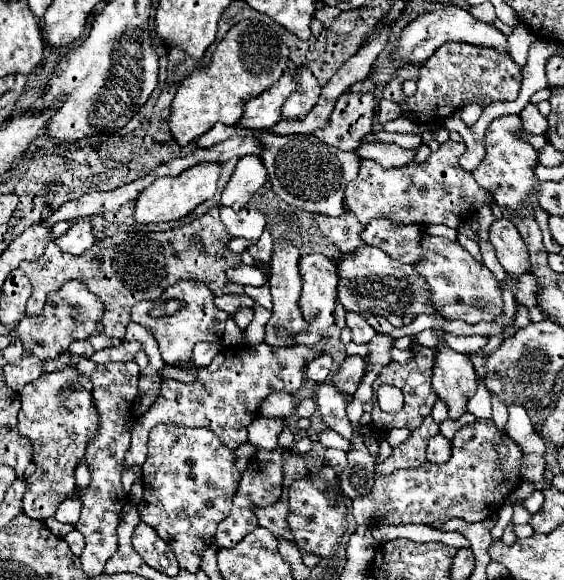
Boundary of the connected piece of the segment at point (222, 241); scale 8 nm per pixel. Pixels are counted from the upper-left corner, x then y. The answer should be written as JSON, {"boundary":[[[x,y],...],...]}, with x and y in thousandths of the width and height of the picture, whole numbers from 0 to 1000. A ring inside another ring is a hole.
{"boundary":[[[378,357],[356,378],[289,402],[257,402],[236,395],[229,402],[215,398],[200,409],[176,412],[147,440],[112,436],[90,416],[69,447],[41,450],[34,457],[59,491],[59,505],[48,519],[48,543],[69,543],[83,519],[83,505],[108,498],[112,484],[140,481],[161,495],[161,502],[186,522],[186,543],[179,550],[186,574],[193,581],[218,584],[222,564],[232,553],[232,526],[250,516],[282,512],[296,491],[307,491],[317,481],[353,481],[374,498],[378,509],[431,509],[434,493],[413,488],[399,474],[402,464],[427,457],[427,443],[402,429],[402,419],[410,412],[413,409],[402,402],[388,378],[388,360]]]}

